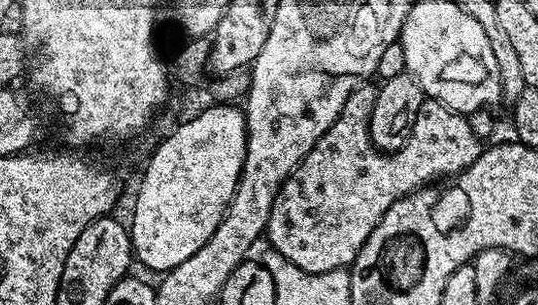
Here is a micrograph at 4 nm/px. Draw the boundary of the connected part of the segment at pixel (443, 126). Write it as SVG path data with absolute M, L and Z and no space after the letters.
M363 83L356 91L352 91L352 95L348 95L348 103L344 103L336 123L332 123L316 147L308 151L306 158L294 169L294 174L282 184L272 203L264 234L265 240L270 240L269 248L309 273L346 269L353 265L360 247L364 247L368 235L372 235L384 211L388 211L392 203L429 186L437 177L453 178L476 163L484 148L483 138L472 131L469 116L450 110L438 101L426 99L416 115L408 143L394 153L383 153L370 138L370 112L374 106L375 92L373 84Z

